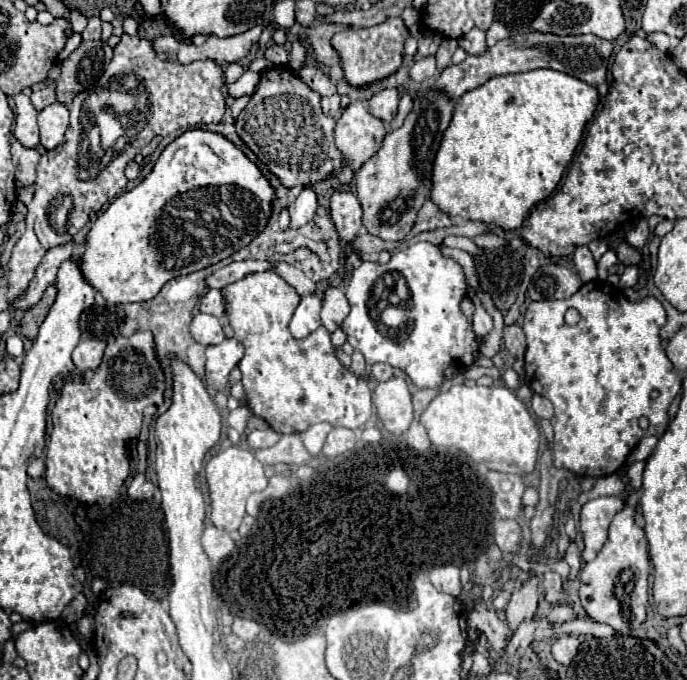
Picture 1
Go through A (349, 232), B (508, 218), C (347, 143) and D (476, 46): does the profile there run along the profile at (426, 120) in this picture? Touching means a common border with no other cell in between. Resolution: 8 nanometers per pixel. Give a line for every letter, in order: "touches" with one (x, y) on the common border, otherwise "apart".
A: touches (361, 208)
B: touches (438, 149)
C: touches (371, 156)
D: apart

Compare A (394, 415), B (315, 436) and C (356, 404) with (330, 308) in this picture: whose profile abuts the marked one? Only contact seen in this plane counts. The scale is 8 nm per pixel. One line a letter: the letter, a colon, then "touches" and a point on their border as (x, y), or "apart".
A: apart
B: apart
C: touches (326, 329)

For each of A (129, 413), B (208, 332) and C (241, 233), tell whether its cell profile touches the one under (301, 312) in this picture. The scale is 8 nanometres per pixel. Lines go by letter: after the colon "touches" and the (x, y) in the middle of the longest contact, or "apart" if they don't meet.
A: apart
B: apart
C: apart

